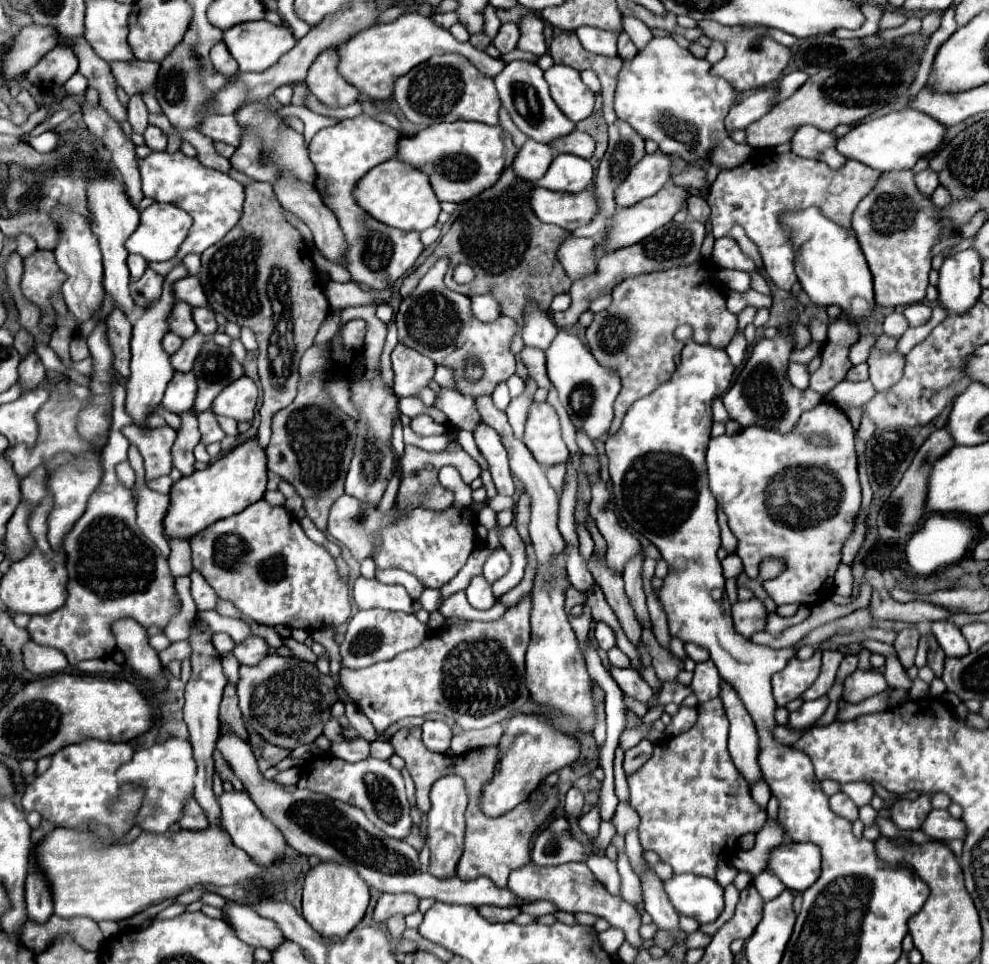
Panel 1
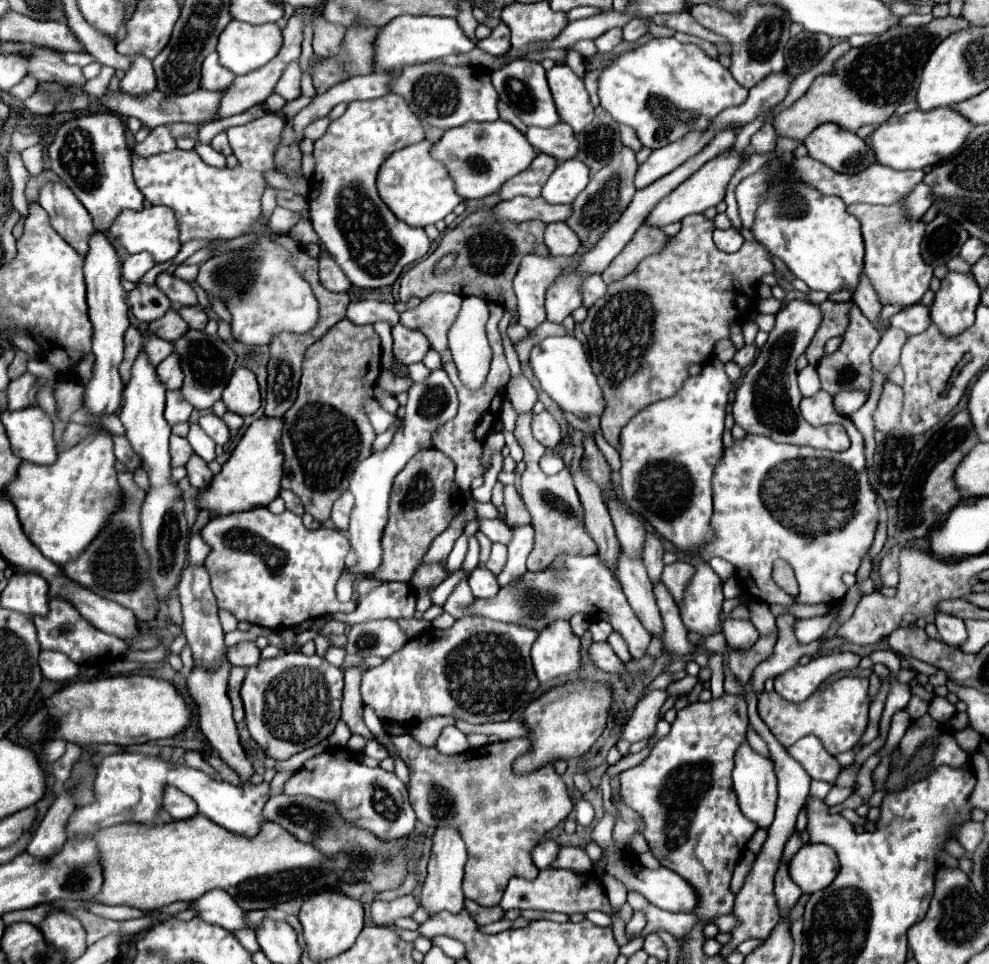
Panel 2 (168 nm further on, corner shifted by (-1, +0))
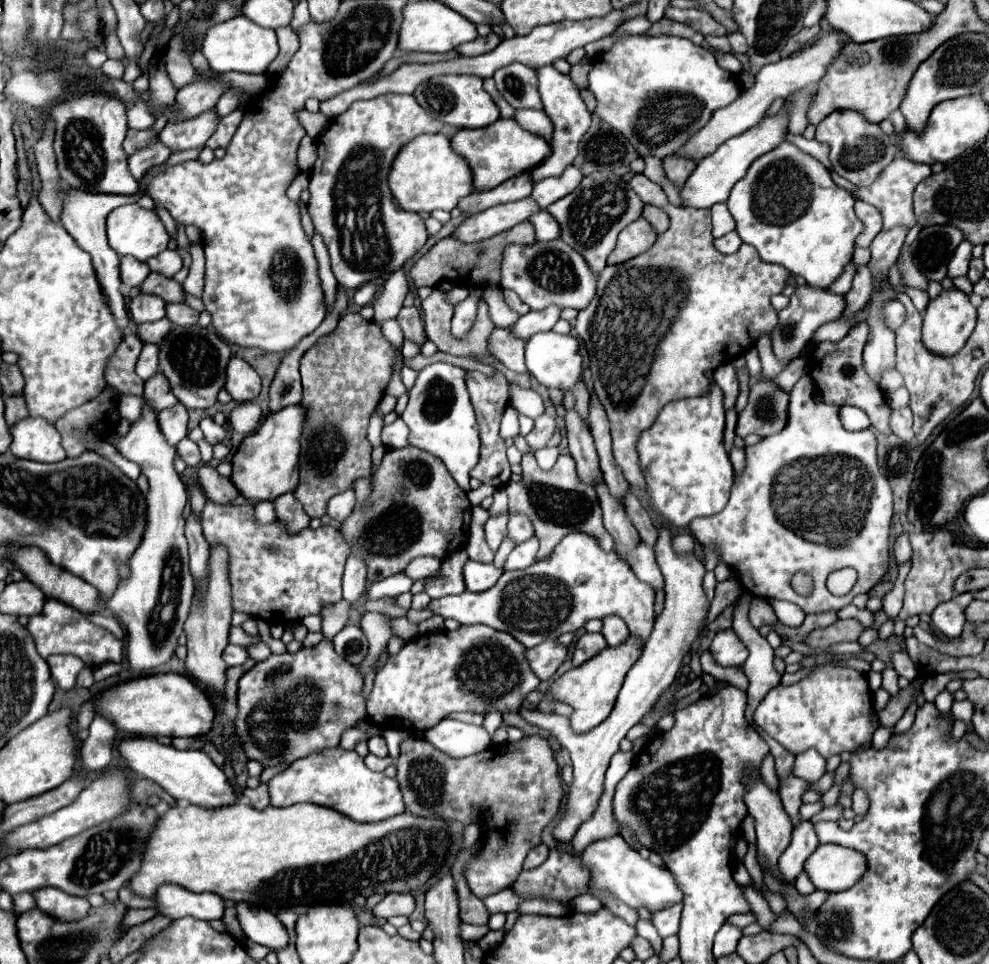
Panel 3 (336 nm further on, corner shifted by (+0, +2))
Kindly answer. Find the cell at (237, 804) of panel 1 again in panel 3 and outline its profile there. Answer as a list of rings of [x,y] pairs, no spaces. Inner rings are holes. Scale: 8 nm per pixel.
[[[149,736],[123,738],[119,742],[117,750],[135,774],[139,774],[147,780],[153,780],[169,796],[173,796],[177,800],[187,798],[191,804],[197,804],[197,806],[203,806],[203,808],[219,808],[219,806],[237,802],[233,788],[229,786],[223,770],[217,768],[213,764],[213,760],[201,750],[177,750],[173,746],[159,744],[155,738],[149,738]]]

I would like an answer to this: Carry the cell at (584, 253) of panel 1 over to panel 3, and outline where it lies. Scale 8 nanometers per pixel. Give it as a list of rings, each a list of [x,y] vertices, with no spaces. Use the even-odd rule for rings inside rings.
[[[545,210],[535,212],[535,214],[529,218],[529,222],[533,224],[533,228],[535,228],[535,238],[537,238],[539,242],[541,242],[541,240],[555,240],[555,238],[561,236],[559,224],[557,224],[555,218],[553,218],[549,212],[545,212]]]

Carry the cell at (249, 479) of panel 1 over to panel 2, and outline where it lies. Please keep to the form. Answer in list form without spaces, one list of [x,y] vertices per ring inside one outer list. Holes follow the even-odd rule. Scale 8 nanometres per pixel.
[[[260,418],[256,420],[238,446],[234,448],[228,462],[222,470],[212,478],[210,486],[198,492],[196,506],[198,510],[210,512],[210,516],[224,516],[232,512],[244,512],[258,506],[268,506],[280,492],[280,478],[282,478],[282,446],[280,446],[280,432],[282,432],[282,418]]]

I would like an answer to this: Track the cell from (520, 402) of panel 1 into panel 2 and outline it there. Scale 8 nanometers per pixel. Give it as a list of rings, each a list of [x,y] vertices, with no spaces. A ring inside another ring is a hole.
[[[520,414],[516,420],[514,436],[516,436],[518,444],[524,448],[524,462],[526,462],[526,470],[520,478],[520,496],[522,496],[524,504],[528,506],[528,512],[532,514],[532,528],[536,532],[534,550],[528,556],[528,570],[544,572],[560,552],[596,554],[596,544],[584,530],[582,506],[578,506],[578,494],[576,494],[572,474],[568,472],[568,468],[564,468],[556,476],[546,476],[540,470],[538,460],[544,454],[544,446],[532,436],[530,422],[532,422],[532,414]]]

